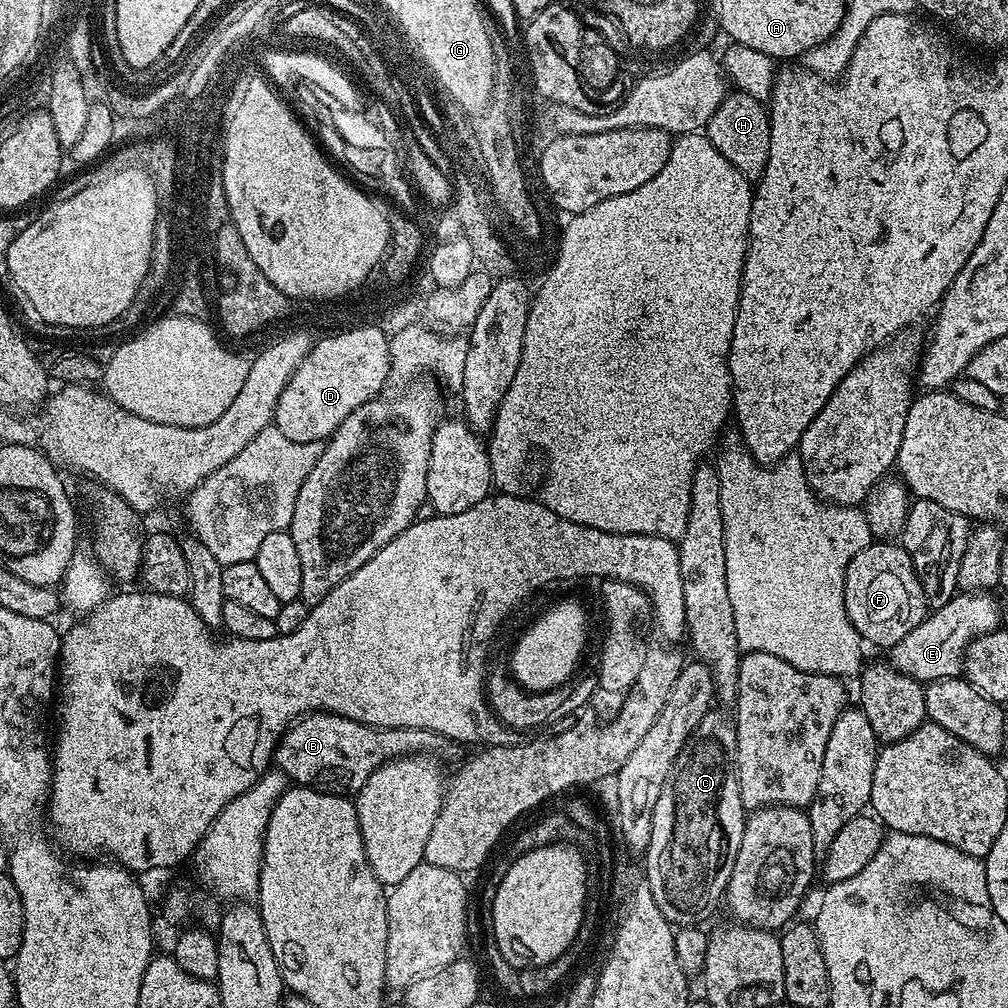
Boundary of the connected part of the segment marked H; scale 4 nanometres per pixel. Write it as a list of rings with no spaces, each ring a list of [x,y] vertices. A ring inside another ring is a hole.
[[[739,90],[729,91],[718,110],[714,110],[706,129],[706,135],[714,150],[718,150],[718,154],[722,154],[722,158],[726,158],[730,166],[734,166],[752,182],[760,179],[770,158],[769,109],[760,104],[763,104],[761,97]]]

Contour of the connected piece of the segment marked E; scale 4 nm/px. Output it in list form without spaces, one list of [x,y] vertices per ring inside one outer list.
[[[961,591],[941,608],[931,609],[924,620],[910,630],[910,634],[906,634],[906,638],[902,638],[902,642],[890,650],[892,667],[921,682],[959,677],[964,671],[964,652],[970,642],[1001,627],[1000,604],[992,595],[991,591]]]

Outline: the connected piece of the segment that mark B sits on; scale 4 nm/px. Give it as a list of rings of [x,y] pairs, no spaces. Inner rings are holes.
[[[310,712],[307,716],[301,716],[281,736],[274,764],[279,771],[288,775],[293,785],[318,788],[322,792],[355,794],[362,790],[362,786],[366,786],[366,778],[370,778],[378,766],[400,756],[435,756],[447,762],[459,761],[465,752],[465,745],[434,730],[422,730],[414,726],[375,728],[333,712]]]

